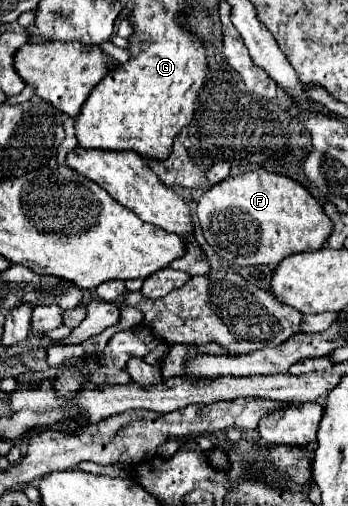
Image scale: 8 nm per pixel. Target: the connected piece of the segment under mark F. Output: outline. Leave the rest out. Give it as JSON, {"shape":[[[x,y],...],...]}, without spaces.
{"shape":[[[264,169],[228,177],[222,183],[212,185],[198,201],[198,221],[202,223],[202,233],[208,245],[232,265],[278,265],[292,253],[322,249],[332,233],[330,217],[324,215],[318,199],[302,183]]]}

